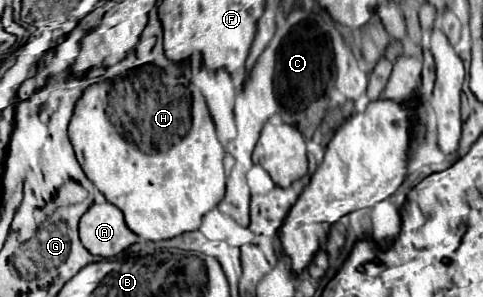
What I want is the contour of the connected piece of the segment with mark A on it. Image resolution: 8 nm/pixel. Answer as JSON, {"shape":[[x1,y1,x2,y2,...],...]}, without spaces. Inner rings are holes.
{"shape":[[93,203,79,223,83,247,103,259,111,259,137,243,137,235,125,225,121,209,111,203]]}

